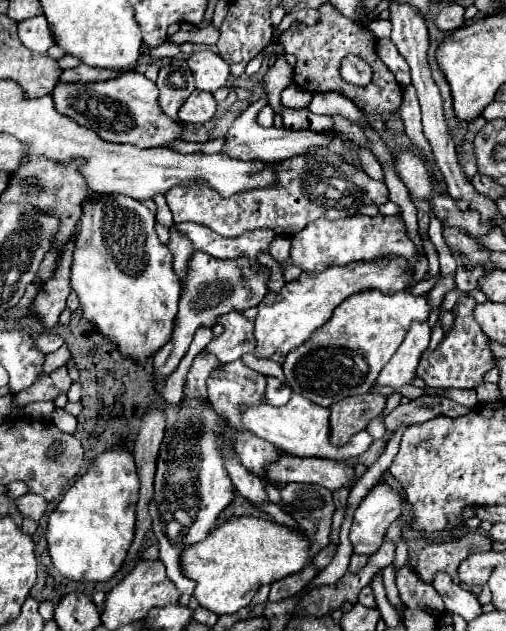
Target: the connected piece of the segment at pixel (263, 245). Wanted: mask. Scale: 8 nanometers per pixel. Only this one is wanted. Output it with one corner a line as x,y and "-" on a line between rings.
195,222
175,224
175,230
183,232
183,236
187,236
193,242
195,250
205,252
217,260
245,258
245,260
249,260
251,270
255,270
255,272
265,270
265,266
257,260
257,256
261,252
269,252
271,242
275,240
275,232
271,232
271,230
253,230
253,232
245,232
239,238
221,238
207,226
201,226

